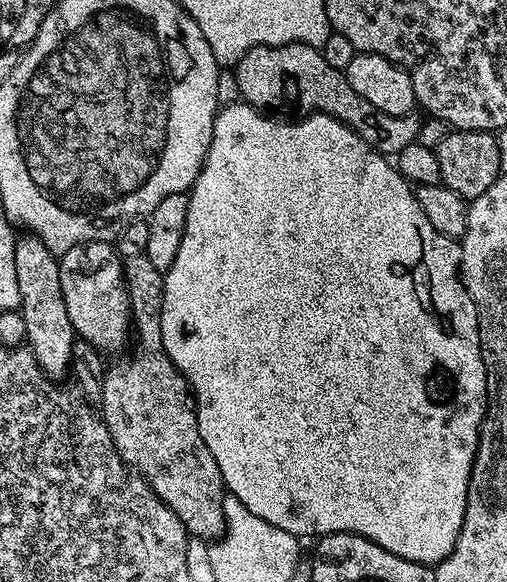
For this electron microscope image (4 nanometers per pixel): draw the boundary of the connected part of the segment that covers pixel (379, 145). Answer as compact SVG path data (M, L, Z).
M258 45L248 51L233 66L239 96L264 115L310 115L324 113L349 126L355 134L373 149L384 155L398 155L405 147L416 144L420 118L405 115L385 115L373 103L361 99L349 87L346 72L329 67L322 52L312 45Z

